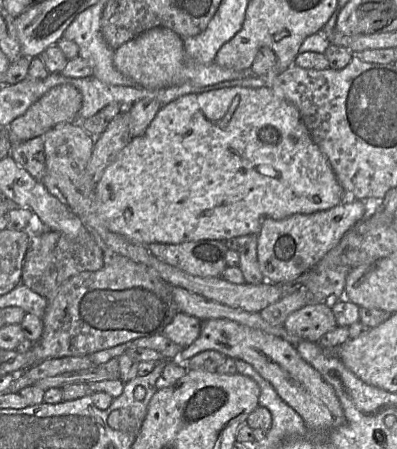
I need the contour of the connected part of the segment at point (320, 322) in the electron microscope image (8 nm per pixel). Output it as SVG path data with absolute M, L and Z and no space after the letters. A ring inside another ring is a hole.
M310 302L289 314L283 324L291 335L313 342L337 325L330 302Z

